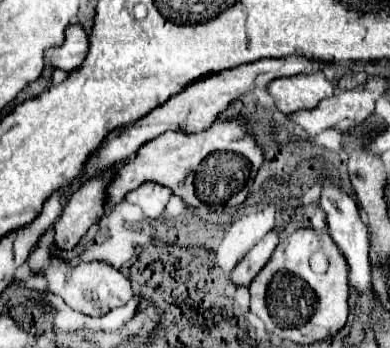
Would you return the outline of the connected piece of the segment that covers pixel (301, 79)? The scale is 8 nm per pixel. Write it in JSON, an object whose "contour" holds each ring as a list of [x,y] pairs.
{"contour":[[[309,71],[271,81],[269,93],[275,99],[275,107],[281,113],[291,115],[303,109],[313,109],[321,99],[331,97],[335,85],[323,71]]]}

